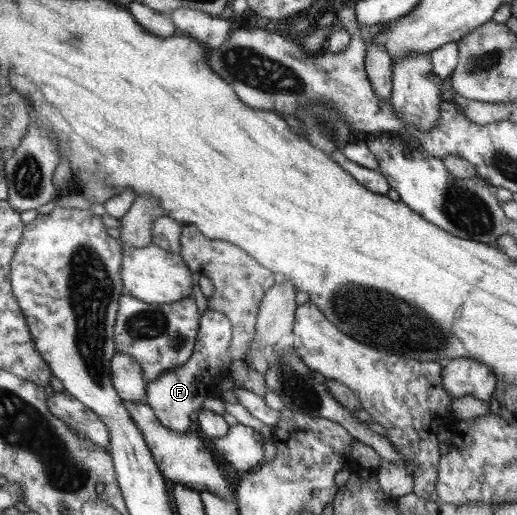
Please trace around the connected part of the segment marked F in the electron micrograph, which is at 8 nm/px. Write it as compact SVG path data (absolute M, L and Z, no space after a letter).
M207 309L201 315L200 335L197 336L196 350L189 362L184 367L173 368L173 372L165 372L159 379L149 381L146 403L152 405L159 419L173 432L189 432L189 416L204 408L206 398L219 396L216 390L219 372L228 371L233 362L228 349L232 342L232 332L232 322L228 316Z

